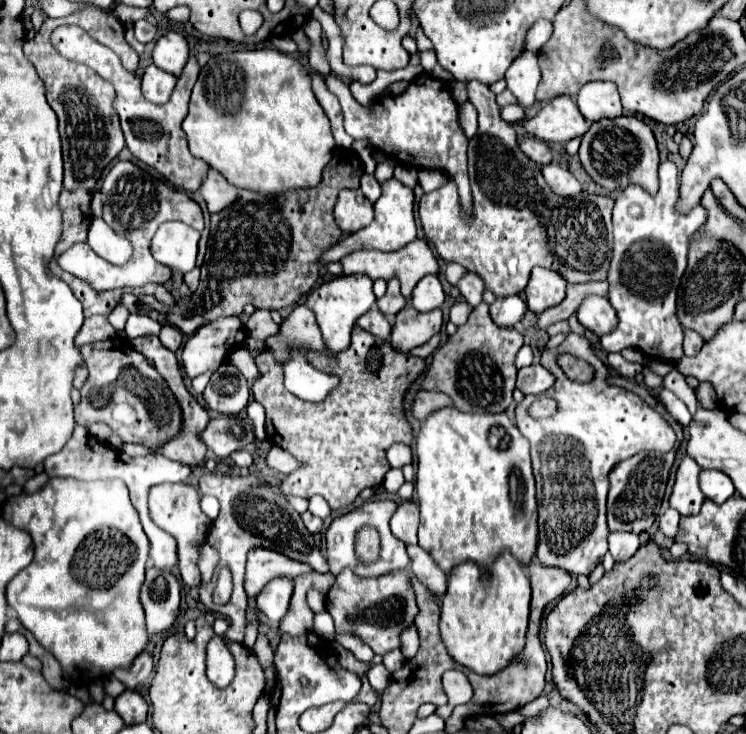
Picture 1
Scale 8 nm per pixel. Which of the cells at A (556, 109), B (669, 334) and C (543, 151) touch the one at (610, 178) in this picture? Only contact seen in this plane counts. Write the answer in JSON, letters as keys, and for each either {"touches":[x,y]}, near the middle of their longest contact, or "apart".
{"A":{"touches":[586,130]},"B":{"touches":[643,187]},"C":"apart"}

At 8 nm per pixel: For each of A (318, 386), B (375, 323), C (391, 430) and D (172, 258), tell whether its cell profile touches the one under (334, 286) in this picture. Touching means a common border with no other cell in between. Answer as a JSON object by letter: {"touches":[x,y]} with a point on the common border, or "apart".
{"A":{"touches":[316,323]},"B":{"touches":[364,313]},"C":{"touches":[349,340]},"D":"apart"}

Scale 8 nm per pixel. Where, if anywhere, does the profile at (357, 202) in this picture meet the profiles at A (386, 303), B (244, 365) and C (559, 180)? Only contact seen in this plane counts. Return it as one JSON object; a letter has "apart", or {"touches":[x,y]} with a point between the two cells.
{"A":"apart","B":"apart","C":"apart"}

